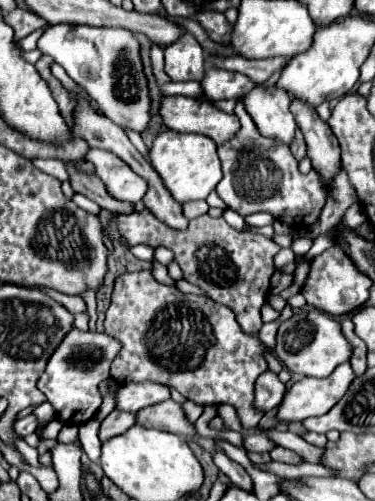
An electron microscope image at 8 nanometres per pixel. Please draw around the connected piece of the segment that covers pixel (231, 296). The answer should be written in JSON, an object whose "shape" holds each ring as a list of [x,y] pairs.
{"shape":[[[147,209],[141,213],[131,215],[115,215],[119,233],[129,245],[149,245],[149,247],[167,247],[175,253],[175,261],[179,263],[183,271],[183,279],[201,287],[209,299],[215,303],[227,305],[235,317],[241,329],[247,335],[257,335],[263,321],[261,321],[261,307],[267,301],[269,287],[271,287],[271,275],[275,273],[273,257],[281,249],[275,245],[269,237],[253,235],[253,233],[241,233],[237,229],[231,229],[221,217],[213,219],[209,215],[201,215],[197,219],[189,221],[189,227],[179,231],[163,225],[155,215],[151,215]]]}

